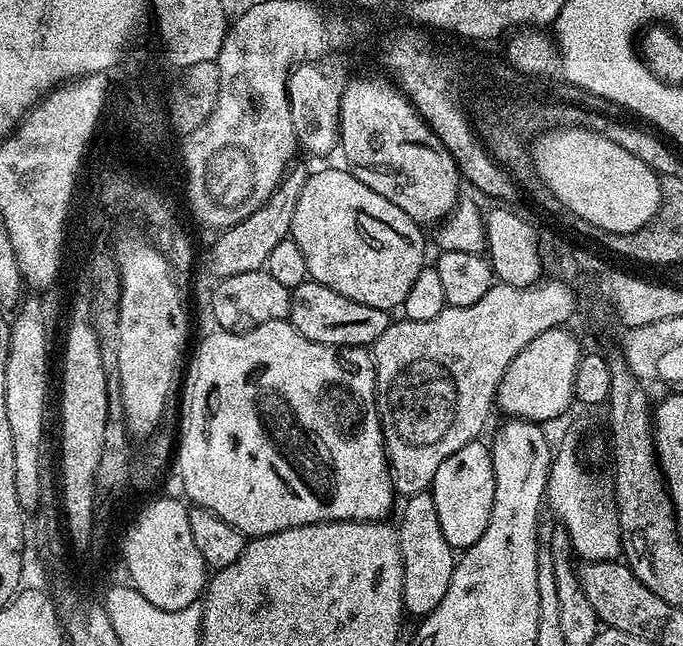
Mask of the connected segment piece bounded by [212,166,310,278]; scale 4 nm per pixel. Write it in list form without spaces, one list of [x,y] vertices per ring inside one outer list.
[[[289,167],[276,192],[254,214],[250,214],[242,222],[232,228],[225,228],[212,244],[213,277],[223,278],[234,274],[246,274],[246,270],[264,268],[266,258],[270,258],[274,246],[278,242],[289,239],[294,222],[294,206],[298,206],[298,194],[302,194],[302,186],[308,180],[309,169]]]

